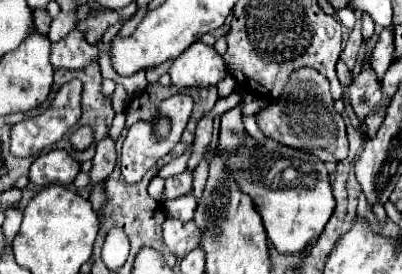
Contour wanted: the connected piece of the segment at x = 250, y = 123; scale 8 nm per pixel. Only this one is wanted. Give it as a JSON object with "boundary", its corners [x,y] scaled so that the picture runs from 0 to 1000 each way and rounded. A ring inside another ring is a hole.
{"boundary":[[[607,423],[604,453],[614,482],[637,511],[652,515],[659,504],[657,489],[639,456],[634,423]]]}

